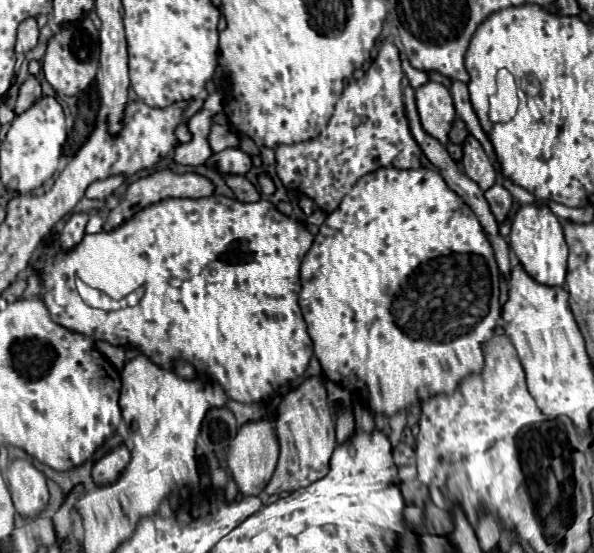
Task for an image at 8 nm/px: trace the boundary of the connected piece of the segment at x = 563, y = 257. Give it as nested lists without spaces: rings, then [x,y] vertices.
[[[532,203],[518,209],[512,233],[508,237],[510,249],[516,253],[524,271],[538,283],[548,287],[562,287],[566,283],[566,261],[568,261],[568,245],[564,241],[562,225],[556,215],[544,203]]]

